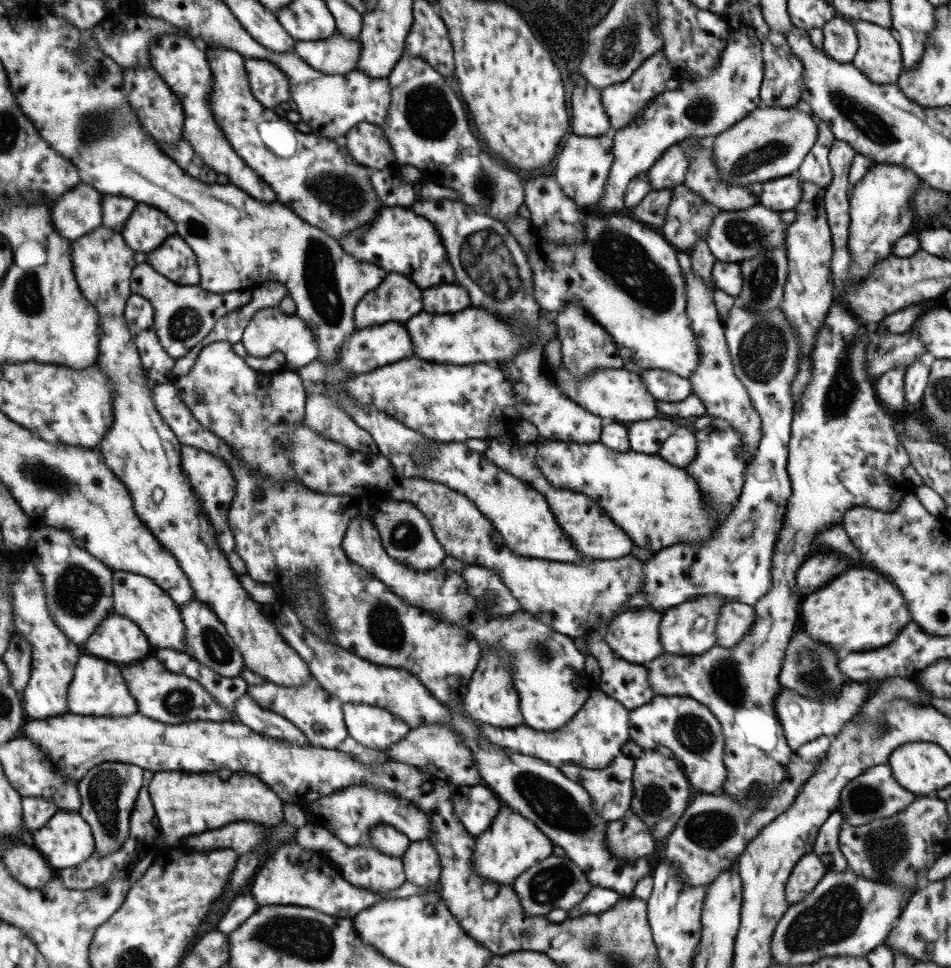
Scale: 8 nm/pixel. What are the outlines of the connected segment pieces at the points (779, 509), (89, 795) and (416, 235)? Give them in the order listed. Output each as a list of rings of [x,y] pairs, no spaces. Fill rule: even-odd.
[[[733,304],[721,324],[733,374],[745,387],[749,400],[759,415],[761,438],[753,458],[745,465],[739,498],[718,528],[718,533],[698,547],[691,543],[677,543],[659,549],[651,558],[644,560],[644,584],[640,592],[647,594],[645,607],[661,614],[670,606],[691,600],[700,594],[719,595],[726,602],[738,602],[749,606],[760,600],[771,586],[773,547],[784,523],[787,499],[791,494],[786,462],[794,405],[790,388],[798,367],[799,341],[779,307],[763,314],[753,314],[742,306]]]
[[[101,762],[76,782],[80,807],[76,812],[89,826],[94,848],[102,857],[117,850],[129,834],[129,813],[141,788],[142,769],[121,762]]]
[[[381,208],[367,230],[351,230],[351,234],[347,234],[339,244],[343,252],[355,260],[381,266],[387,273],[403,274],[419,289],[453,282],[453,272],[435,228],[407,208]]]

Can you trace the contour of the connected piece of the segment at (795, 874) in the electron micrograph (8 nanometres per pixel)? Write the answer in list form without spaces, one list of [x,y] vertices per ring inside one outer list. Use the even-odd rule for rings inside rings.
[[[804,854],[795,863],[784,886],[784,897],[788,906],[800,902],[809,894],[825,873],[826,868],[815,854]]]

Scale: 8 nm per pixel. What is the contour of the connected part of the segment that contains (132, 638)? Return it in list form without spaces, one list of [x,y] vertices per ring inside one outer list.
[[[115,612],[109,613],[99,622],[81,648],[93,656],[113,660],[117,664],[125,662],[125,665],[152,655],[152,648],[144,632],[135,623]]]

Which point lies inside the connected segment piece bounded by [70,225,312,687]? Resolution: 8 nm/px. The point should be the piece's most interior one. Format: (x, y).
(139, 448)

